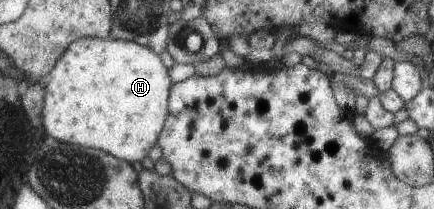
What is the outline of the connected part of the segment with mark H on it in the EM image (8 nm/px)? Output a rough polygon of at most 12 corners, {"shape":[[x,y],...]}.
{"shape":[[74,41],[43,131],[128,163],[168,117],[154,51]]}

